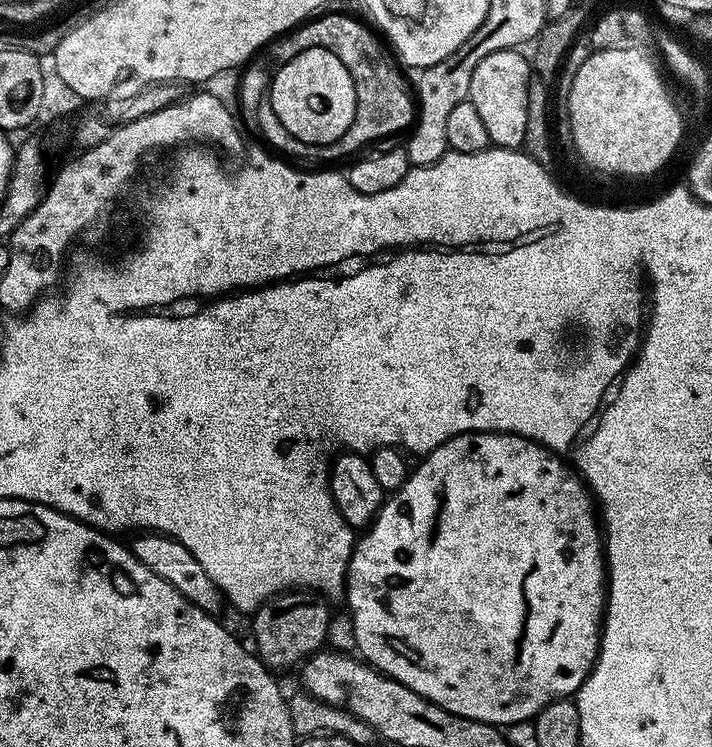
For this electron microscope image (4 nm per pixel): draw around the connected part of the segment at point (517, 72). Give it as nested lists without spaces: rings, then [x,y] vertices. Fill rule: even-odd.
[[[507,48],[506,50],[498,50],[494,54],[486,54],[486,58],[482,58],[482,62],[478,62],[478,66],[474,66],[474,78],[470,78],[468,101],[478,110],[478,114],[482,118],[482,123],[486,126],[488,139],[497,148],[514,148],[520,150],[524,147],[524,139],[526,138],[526,118],[528,117],[528,81],[530,79],[530,60],[527,55],[524,57],[522,53],[523,51],[514,48]]]

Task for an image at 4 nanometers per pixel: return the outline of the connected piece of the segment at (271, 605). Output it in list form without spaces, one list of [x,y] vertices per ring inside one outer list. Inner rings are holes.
[[[289,590],[273,596],[261,608],[256,609],[251,617],[252,636],[256,639],[255,651],[269,669],[295,669],[325,647],[324,639],[328,636],[328,604],[325,597],[311,590]]]

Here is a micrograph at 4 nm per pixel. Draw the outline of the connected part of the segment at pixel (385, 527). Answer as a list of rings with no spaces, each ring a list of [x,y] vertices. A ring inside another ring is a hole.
[[[464,432],[461,436],[450,438],[442,442],[434,451],[427,453],[420,465],[413,467],[408,473],[408,481],[396,492],[385,499],[384,505],[370,527],[357,539],[352,557],[348,563],[348,578],[346,581],[346,597],[348,608],[352,611],[352,632],[356,635],[355,651],[378,672],[383,672],[391,680],[397,680],[402,686],[414,690],[422,698],[442,706],[442,710],[450,710],[450,714],[458,714],[462,718],[470,718],[478,722],[486,722],[497,726],[516,724],[519,720],[531,721],[548,704],[555,700],[571,697],[582,686],[582,682],[592,673],[592,666],[596,662],[596,653],[600,651],[600,638],[602,635],[602,621],[604,619],[604,605],[606,603],[606,557],[602,543],[602,528],[598,523],[598,512],[594,507],[593,497],[590,495],[588,485],[580,479],[579,475],[557,453],[550,452],[537,444],[535,440],[527,440],[524,436],[516,436],[513,432]]]

